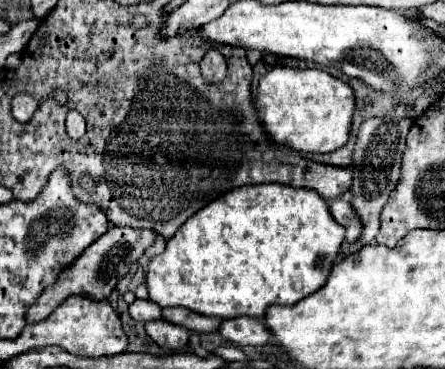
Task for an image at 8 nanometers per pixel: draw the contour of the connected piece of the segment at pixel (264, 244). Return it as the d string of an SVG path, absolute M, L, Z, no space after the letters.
M279 183L237 187L191 215L167 241L167 249L149 259L145 269L149 299L159 307L185 307L221 319L263 317L269 305L295 305L305 295L323 287L337 259L343 235L345 231L331 219L327 203L315 191Z

